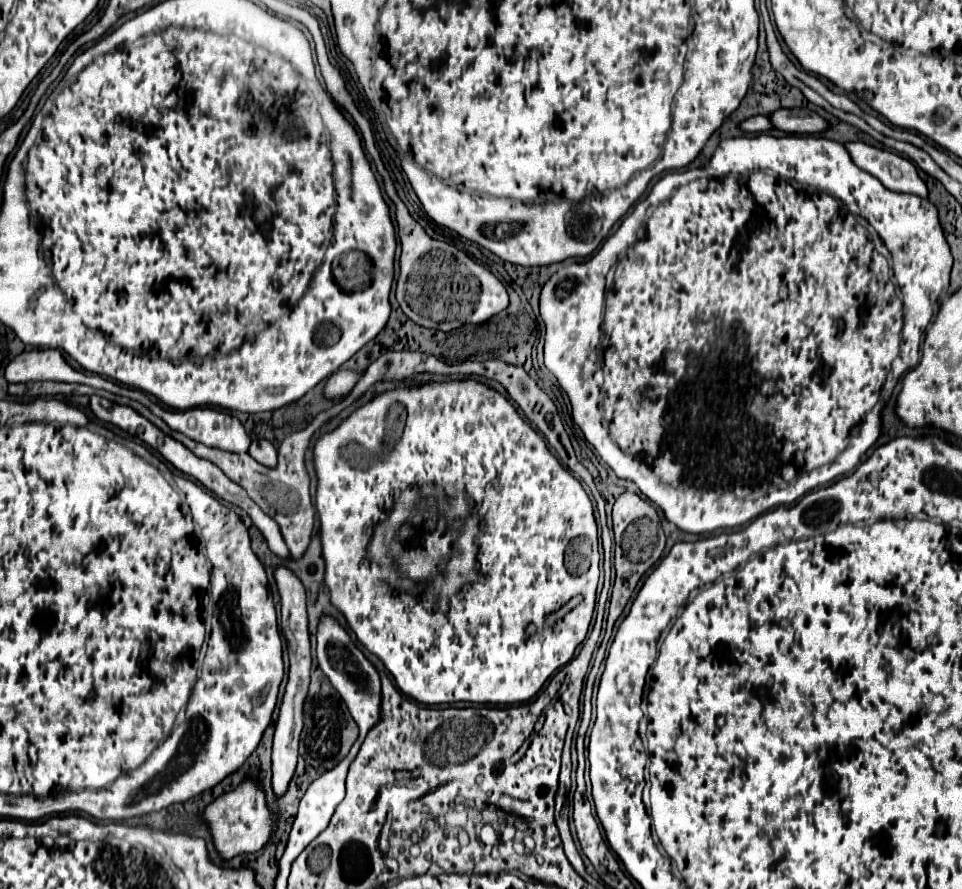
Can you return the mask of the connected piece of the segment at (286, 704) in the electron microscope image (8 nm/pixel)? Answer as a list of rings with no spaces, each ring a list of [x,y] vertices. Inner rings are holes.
[[[278,568],[274,572],[280,596],[282,596],[282,634],[286,638],[288,646],[288,656],[290,656],[290,668],[288,668],[288,684],[284,690],[284,698],[280,704],[280,716],[276,722],[276,734],[274,734],[274,752],[272,752],[272,788],[274,794],[280,798],[288,782],[294,776],[296,768],[296,758],[298,758],[298,740],[300,732],[304,728],[304,700],[308,694],[308,684],[310,684],[310,638],[308,638],[308,616],[306,616],[306,592],[302,582],[288,570],[288,568]]]

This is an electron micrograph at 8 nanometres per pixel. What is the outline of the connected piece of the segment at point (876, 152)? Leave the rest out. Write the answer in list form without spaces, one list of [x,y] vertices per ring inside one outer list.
[[[850,142],[846,144],[854,164],[868,174],[876,176],[886,188],[894,192],[906,192],[906,194],[916,194],[926,198],[928,190],[926,184],[920,180],[914,164],[890,150],[874,148],[864,142]]]

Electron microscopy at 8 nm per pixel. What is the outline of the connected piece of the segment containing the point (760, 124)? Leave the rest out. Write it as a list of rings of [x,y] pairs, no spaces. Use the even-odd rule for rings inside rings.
[[[754,116],[754,118],[744,120],[744,122],[740,124],[740,128],[746,130],[746,132],[768,132],[768,130],[772,130],[774,126],[772,126],[772,122],[768,120],[768,116]]]

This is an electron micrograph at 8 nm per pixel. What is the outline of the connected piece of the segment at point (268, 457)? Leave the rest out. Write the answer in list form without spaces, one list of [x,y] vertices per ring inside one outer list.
[[[254,440],[248,452],[256,462],[260,462],[268,468],[274,468],[278,464],[278,452],[268,440]]]

